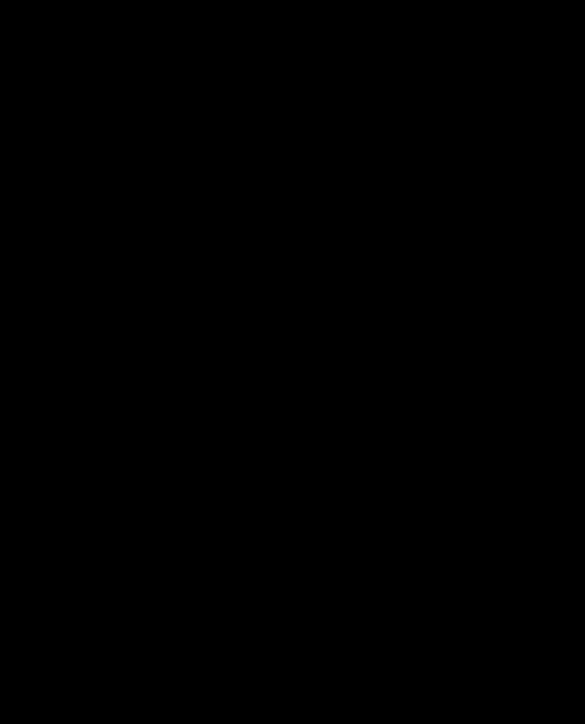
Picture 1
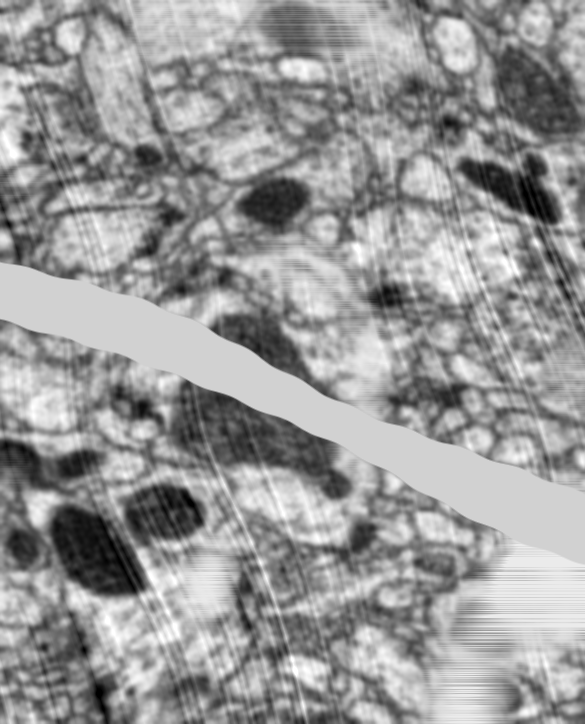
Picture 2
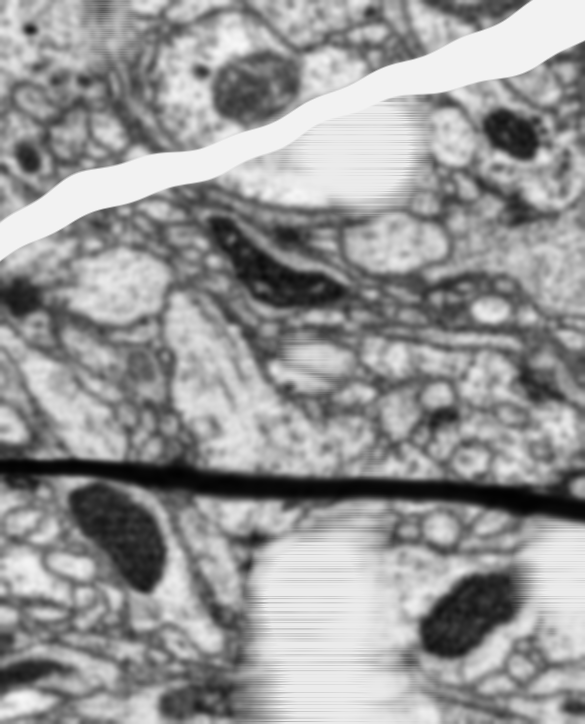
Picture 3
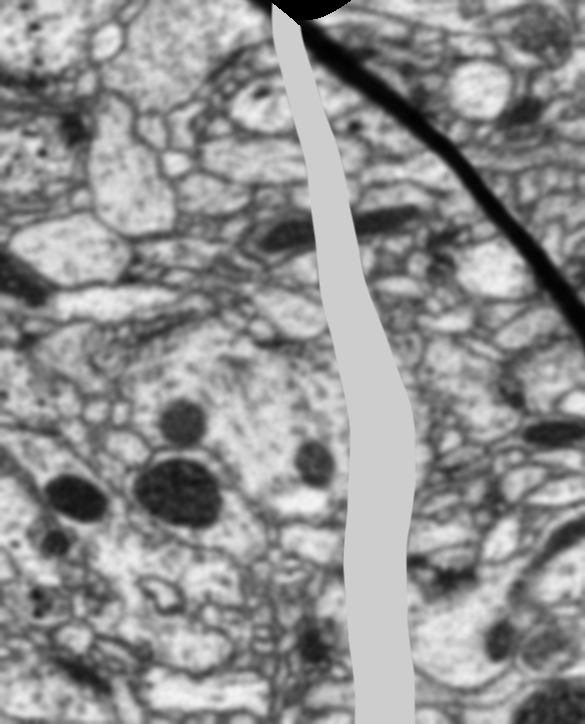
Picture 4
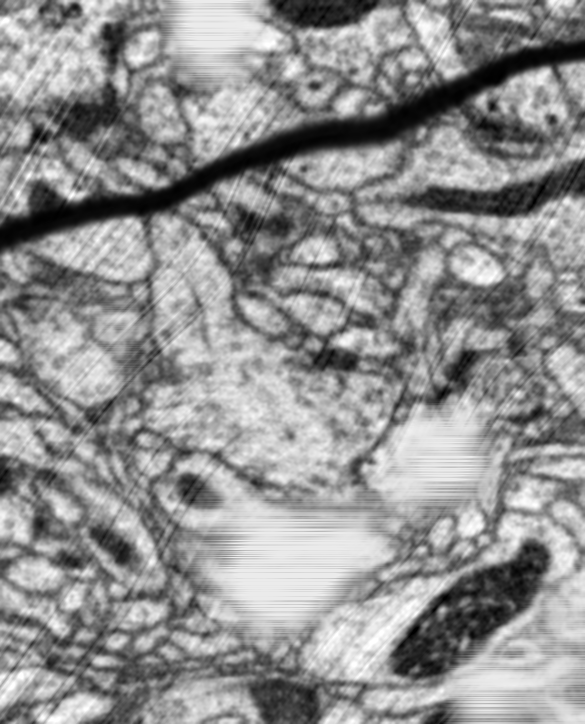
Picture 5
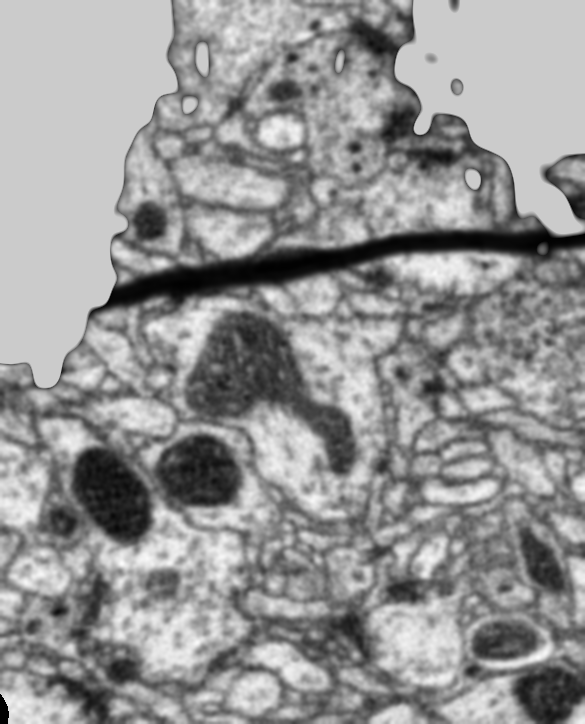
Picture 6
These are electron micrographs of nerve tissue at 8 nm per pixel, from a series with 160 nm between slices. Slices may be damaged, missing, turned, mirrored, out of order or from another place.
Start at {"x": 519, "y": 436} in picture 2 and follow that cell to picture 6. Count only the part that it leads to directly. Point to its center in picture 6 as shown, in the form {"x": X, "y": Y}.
{"x": 468, "y": 468}

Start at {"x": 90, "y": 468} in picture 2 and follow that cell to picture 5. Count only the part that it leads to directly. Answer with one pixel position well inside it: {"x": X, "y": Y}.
{"x": 153, "y": 463}

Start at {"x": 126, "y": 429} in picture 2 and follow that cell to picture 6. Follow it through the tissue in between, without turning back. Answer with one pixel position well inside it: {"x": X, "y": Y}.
{"x": 113, "y": 347}

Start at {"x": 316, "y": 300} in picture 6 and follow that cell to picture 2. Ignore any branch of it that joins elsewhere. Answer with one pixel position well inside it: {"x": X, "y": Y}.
{"x": 315, "y": 301}

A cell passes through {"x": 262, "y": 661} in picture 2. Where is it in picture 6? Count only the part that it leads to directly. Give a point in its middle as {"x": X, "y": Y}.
{"x": 258, "y": 690}

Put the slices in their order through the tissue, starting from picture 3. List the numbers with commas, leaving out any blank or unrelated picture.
3, 5, 4, 6, 2

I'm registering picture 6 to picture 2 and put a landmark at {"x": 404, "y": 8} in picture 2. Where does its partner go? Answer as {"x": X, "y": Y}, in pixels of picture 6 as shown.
{"x": 386, "y": 41}

